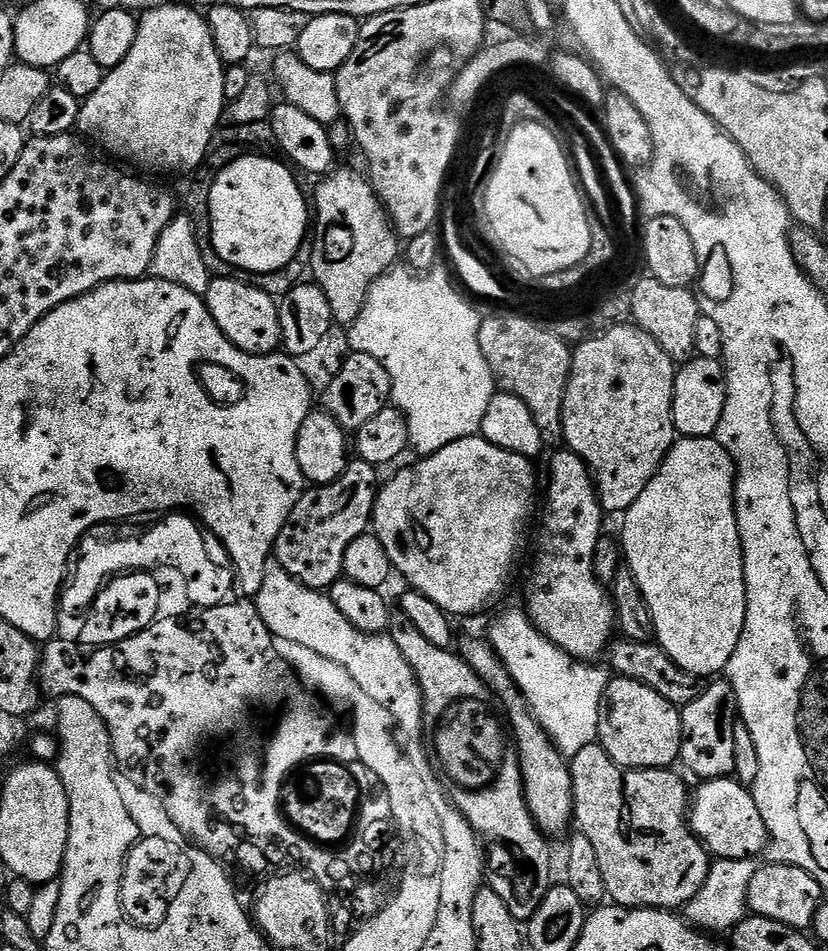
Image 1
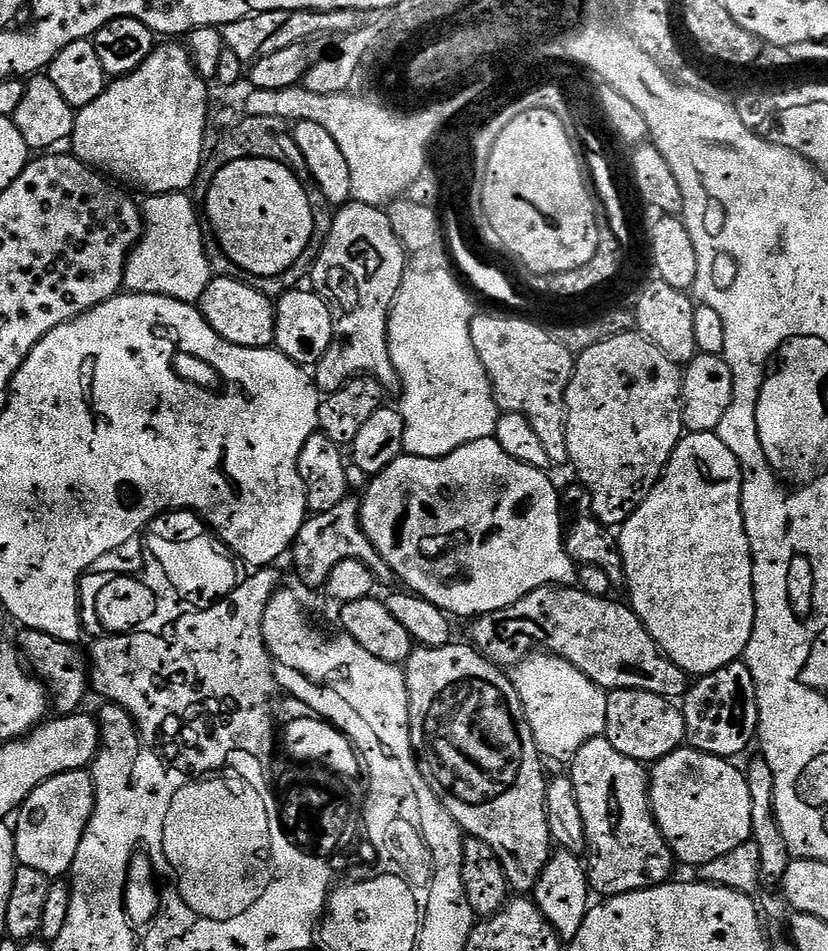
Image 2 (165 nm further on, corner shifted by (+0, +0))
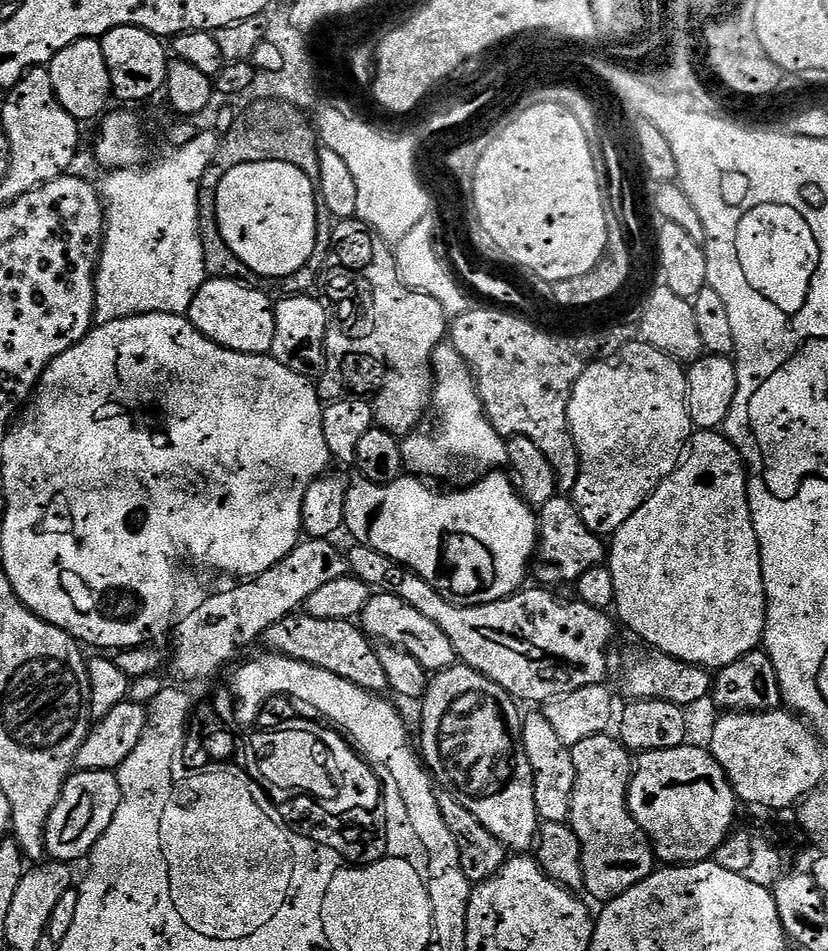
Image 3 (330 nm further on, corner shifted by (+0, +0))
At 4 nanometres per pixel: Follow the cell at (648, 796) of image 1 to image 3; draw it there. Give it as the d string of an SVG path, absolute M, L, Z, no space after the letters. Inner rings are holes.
M603 734L582 739L572 746L574 758L574 802L572 803L572 819L570 821L574 834L582 850L584 863L584 888L599 902L613 900L630 886L642 882L657 867L658 861L648 835L640 829L638 822L628 809L628 787L634 771L634 756L615 735Z

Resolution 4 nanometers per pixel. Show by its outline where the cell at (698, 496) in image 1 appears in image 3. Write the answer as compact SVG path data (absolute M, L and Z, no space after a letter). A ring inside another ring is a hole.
M696 430L689 436L687 444L684 445L684 454L680 457L679 464L676 465L670 475L664 479L655 490L652 491L651 498L641 506L634 515L626 521L620 529L618 529L610 540L610 551L606 556L606 567L610 570L610 574L614 578L614 598L616 599L614 605L615 615L620 615L619 623L629 628L636 636L641 636L646 643L649 644L649 649L657 652L664 653L665 656L672 656L675 660L681 660L687 664L698 664L702 668L709 670L719 670L730 666L730 662L734 662L738 658L742 658L746 654L757 651L761 647L764 638L764 623L766 622L766 594L764 593L764 579L762 578L762 558L760 557L760 547L758 546L758 538L756 537L756 531L754 530L754 522L752 521L752 511L748 505L748 474L744 466L744 459L740 456L740 452L736 449L731 442L728 441L728 437L721 434L716 430Z

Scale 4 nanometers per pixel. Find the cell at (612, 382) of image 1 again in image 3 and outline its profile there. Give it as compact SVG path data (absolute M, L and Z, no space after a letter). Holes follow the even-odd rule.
M643 342L626 345L615 356L591 361L581 371L580 376L576 379L576 385L572 387L572 397L568 403L568 430L572 433L572 441L576 447L576 459L580 465L580 475L577 476L576 484L570 493L571 499L582 514L582 522L586 522L586 526L590 526L590 530L597 536L604 538L609 534L615 534L651 498L652 491L675 470L676 465L680 462L680 457L684 454L684 445L687 444L689 436L694 431L694 425L688 413L688 378L685 369L677 361L659 352L654 346Z

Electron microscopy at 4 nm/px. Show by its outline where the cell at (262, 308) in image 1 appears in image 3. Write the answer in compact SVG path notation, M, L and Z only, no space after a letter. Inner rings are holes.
M205 279L186 315L203 336L223 348L262 356L271 353L274 342L274 300L259 287L248 287L238 280Z

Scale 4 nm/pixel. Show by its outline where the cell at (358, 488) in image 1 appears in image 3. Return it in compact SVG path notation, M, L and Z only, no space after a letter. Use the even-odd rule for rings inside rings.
M352 546L352 549L347 549L346 555L351 575L366 582L373 590L389 592L394 598L402 598L402 602L414 606L418 614L426 614L426 618L430 618L430 622L438 625L442 634L450 638L457 657L463 663L478 670L486 678L498 682L498 686L502 686L517 701L533 700L536 706L540 706L570 692L582 690L583 687L604 684L608 680L608 647L616 636L617 625L607 611L579 602L563 604L548 593L551 591L540 586L525 587L505 600L492 601L489 604L456 604L430 582L424 581L418 573L412 572L398 561L376 553L374 549Z

